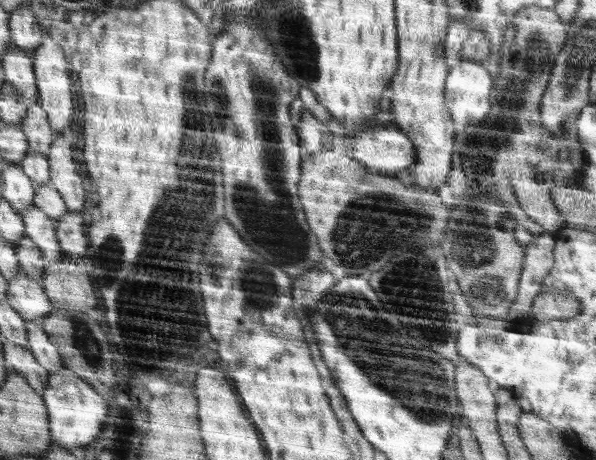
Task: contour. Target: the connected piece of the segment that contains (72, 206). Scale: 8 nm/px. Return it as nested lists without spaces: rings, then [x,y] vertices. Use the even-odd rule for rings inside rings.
[[[56,135],[56,139],[52,144],[52,151],[50,151],[50,163],[52,166],[52,185],[58,188],[64,199],[69,205],[69,209],[72,211],[77,211],[83,213],[85,209],[90,209],[91,207],[86,207],[86,199],[89,198],[89,191],[86,191],[86,185],[84,185],[84,177],[78,173],[78,163],[76,163],[76,157],[74,157],[74,149],[72,149],[73,143],[68,141],[66,135],[61,136]]]

